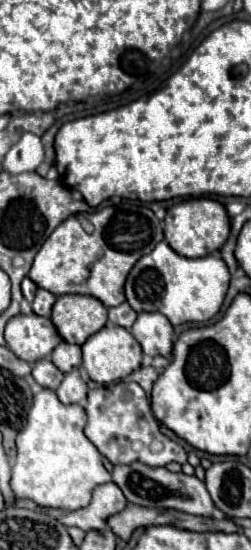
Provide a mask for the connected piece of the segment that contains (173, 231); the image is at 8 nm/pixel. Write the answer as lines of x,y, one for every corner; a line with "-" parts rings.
191,199
173,205
165,215
165,241
183,257
207,257
219,251
229,237
229,217
225,207
213,199

